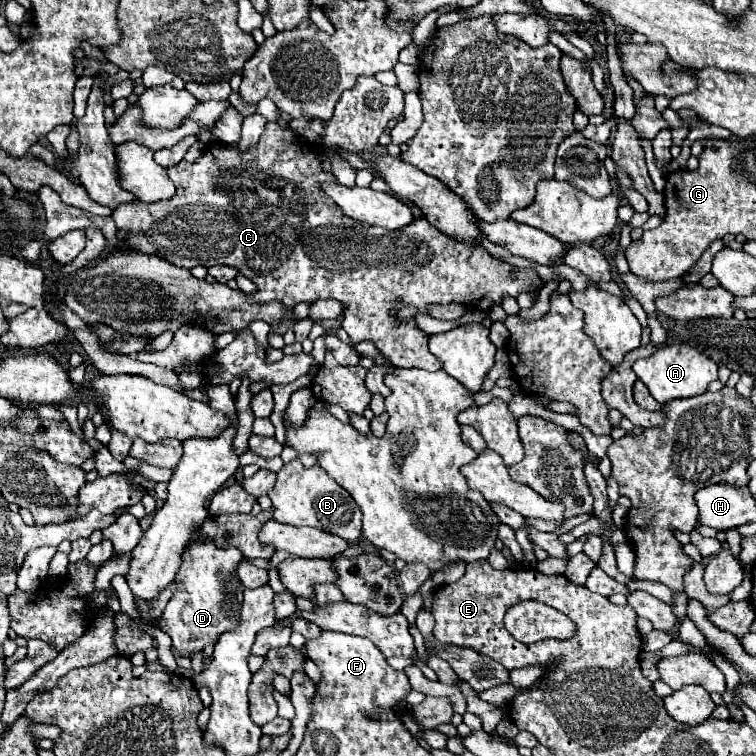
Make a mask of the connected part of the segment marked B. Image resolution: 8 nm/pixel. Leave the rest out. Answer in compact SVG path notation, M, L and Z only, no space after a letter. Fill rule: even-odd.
M296 458L284 464L276 476L278 476L276 486L268 492L274 504L274 520L292 524L292 526L320 528L348 542L354 542L362 536L362 512L358 504L352 500L352 496L342 486L338 486L318 466L304 468L302 462Z

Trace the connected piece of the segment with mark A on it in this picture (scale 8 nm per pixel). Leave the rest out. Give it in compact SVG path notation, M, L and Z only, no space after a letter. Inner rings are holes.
M674 344L674 346L664 346L650 358L638 360L634 366L634 372L638 380L646 384L650 394L660 402L666 404L676 398L690 398L706 392L708 384L718 378L718 364L698 352L696 348L690 348L686 344Z

